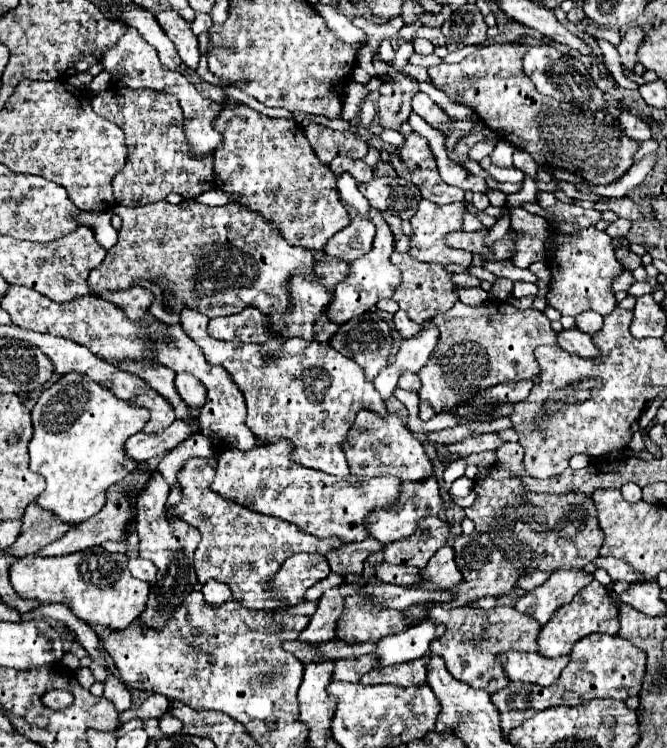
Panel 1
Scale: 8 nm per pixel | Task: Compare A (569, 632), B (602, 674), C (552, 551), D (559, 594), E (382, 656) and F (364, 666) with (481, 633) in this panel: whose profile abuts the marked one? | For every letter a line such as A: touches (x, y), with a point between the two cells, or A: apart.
A: touches (537, 638)
B: touches (500, 689)
C: touches (459, 606)
D: touches (527, 615)
E: touches (436, 637)
F: apart

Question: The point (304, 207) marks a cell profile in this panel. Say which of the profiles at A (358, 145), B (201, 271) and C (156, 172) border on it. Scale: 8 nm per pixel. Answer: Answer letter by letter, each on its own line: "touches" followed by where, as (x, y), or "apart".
A: touches (313, 148)
B: touches (275, 225)
C: touches (212, 170)

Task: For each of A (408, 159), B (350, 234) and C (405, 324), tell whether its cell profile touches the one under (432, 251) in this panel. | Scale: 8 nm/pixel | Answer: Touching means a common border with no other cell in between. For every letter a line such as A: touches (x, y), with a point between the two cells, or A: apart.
A: touches (444, 203)
B: apart
C: apart

